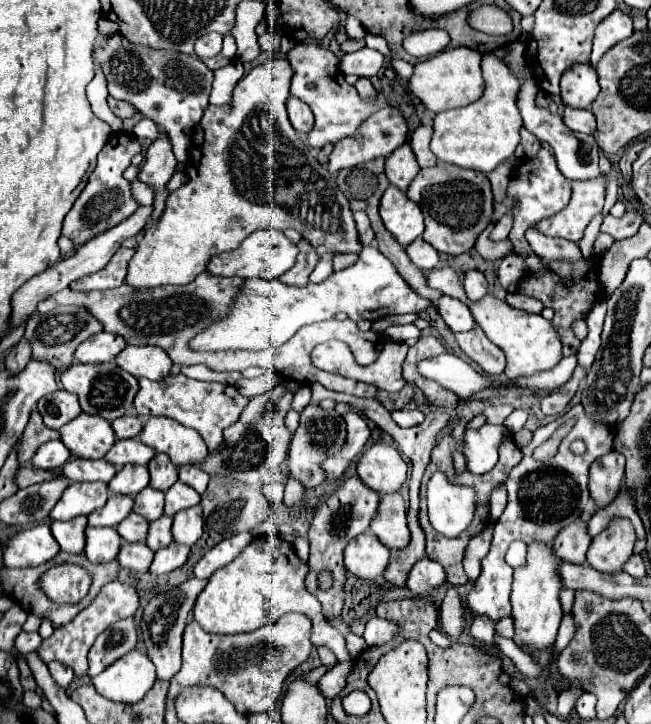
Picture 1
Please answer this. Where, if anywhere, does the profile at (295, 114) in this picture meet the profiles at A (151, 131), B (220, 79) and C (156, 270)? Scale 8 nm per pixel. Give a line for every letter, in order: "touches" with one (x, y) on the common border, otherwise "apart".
A: apart
B: apart
C: touches (289, 118)

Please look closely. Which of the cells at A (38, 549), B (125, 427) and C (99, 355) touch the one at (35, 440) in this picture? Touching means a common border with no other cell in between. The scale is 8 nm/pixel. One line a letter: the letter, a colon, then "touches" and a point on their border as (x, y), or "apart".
A: apart
B: apart
C: apart

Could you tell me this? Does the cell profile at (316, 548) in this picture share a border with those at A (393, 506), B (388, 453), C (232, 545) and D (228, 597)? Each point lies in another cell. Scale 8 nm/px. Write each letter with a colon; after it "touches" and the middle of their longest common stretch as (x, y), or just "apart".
A: touches (375, 512)
B: touches (367, 485)
C: apart
D: touches (314, 595)

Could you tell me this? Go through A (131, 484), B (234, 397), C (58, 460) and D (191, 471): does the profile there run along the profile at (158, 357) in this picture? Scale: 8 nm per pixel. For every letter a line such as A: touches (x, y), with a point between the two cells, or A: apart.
A: apart
B: touches (154, 380)
C: apart
D: apart

